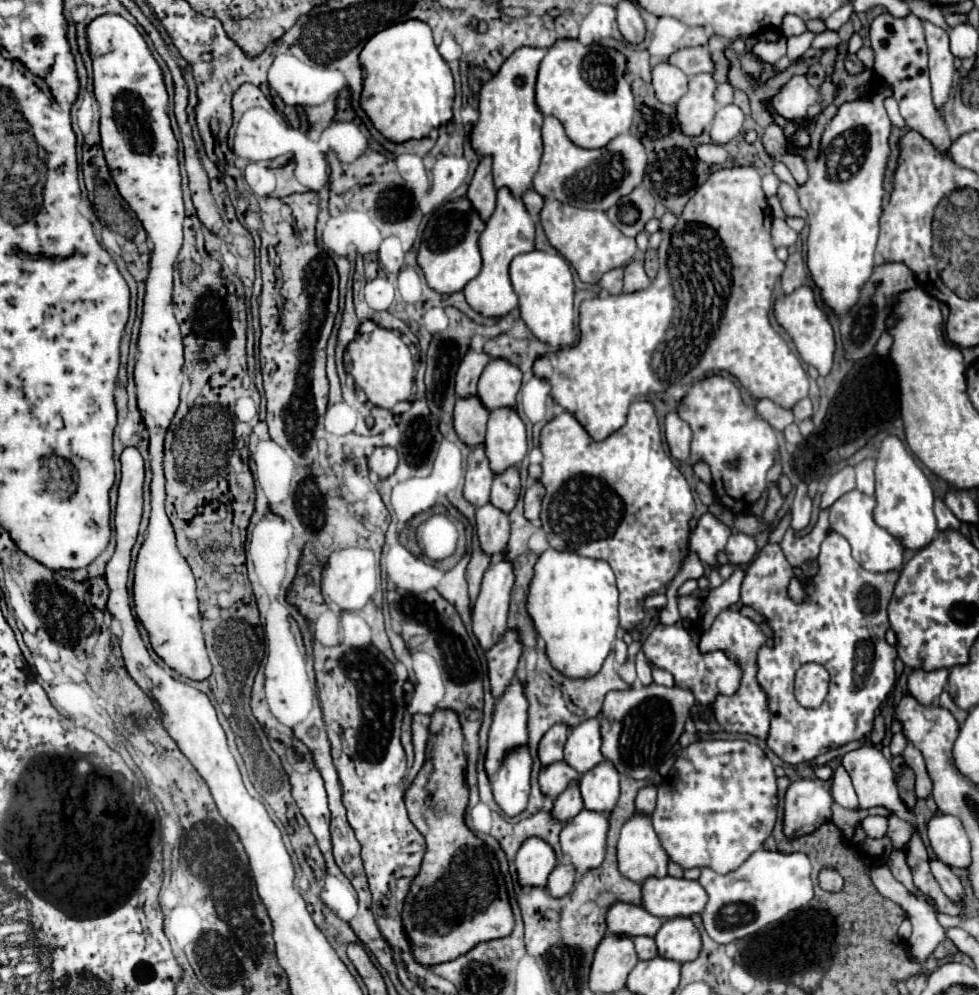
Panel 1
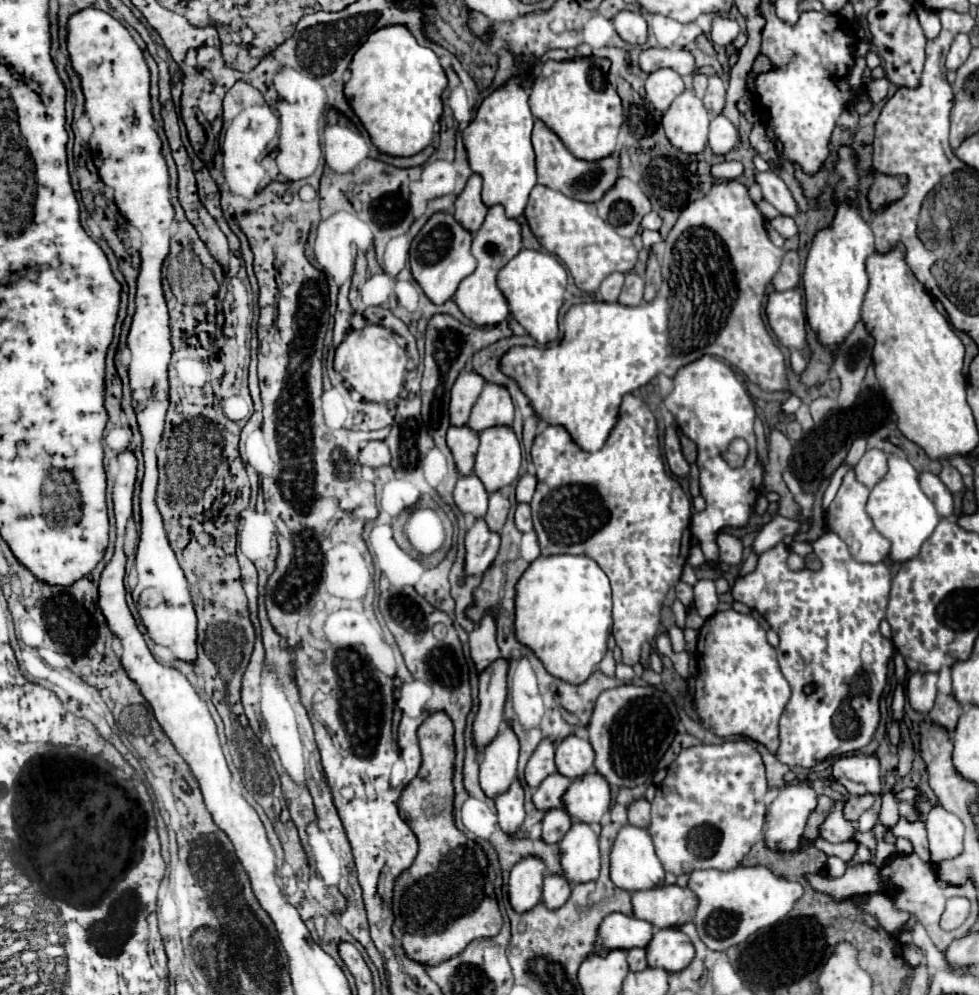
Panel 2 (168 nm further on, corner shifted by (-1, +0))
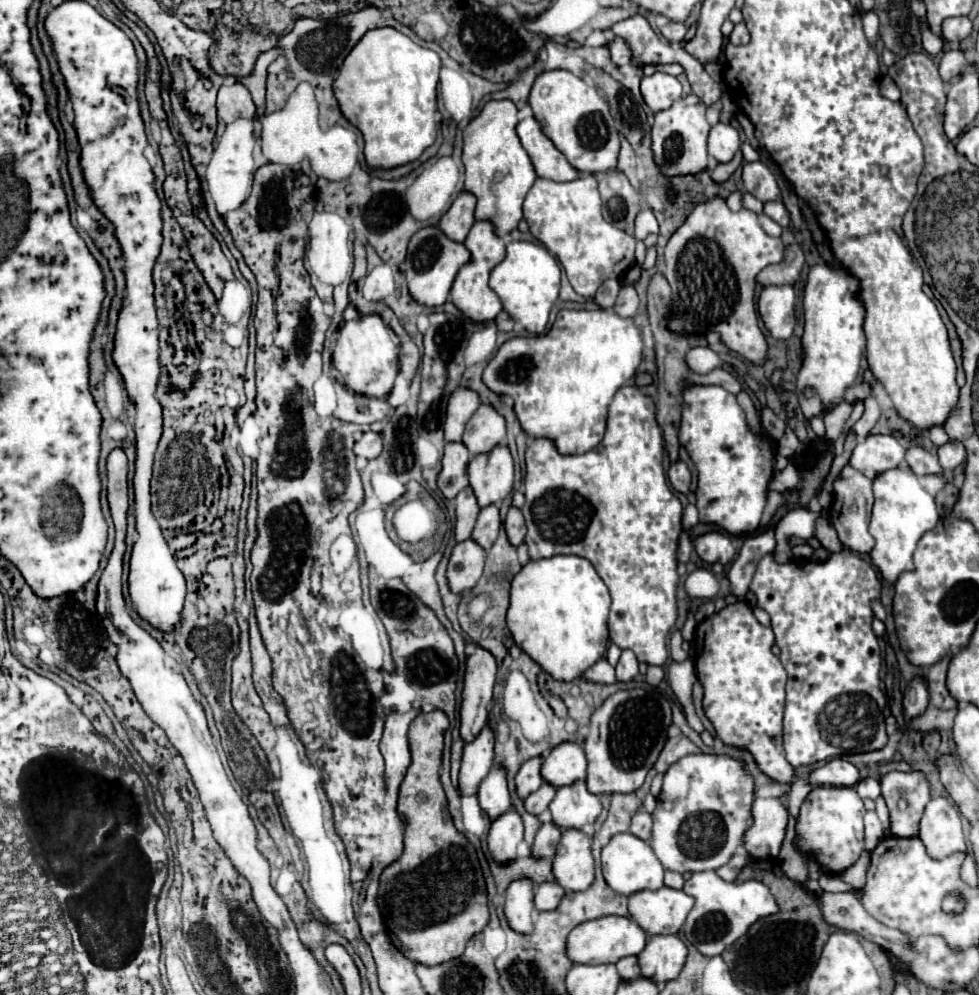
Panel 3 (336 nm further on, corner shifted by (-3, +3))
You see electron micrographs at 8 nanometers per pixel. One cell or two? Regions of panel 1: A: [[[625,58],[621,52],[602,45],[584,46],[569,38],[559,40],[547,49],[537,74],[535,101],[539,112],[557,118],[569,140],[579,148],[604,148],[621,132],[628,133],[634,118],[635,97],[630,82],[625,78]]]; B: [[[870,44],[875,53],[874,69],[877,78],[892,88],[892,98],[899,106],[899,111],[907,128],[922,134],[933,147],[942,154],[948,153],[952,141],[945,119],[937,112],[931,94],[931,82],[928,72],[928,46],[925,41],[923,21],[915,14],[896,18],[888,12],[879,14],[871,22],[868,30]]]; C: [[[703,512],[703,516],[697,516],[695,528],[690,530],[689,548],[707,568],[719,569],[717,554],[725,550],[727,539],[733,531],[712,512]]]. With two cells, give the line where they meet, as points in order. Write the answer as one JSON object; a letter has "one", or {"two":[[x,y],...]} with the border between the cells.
{"A":"one","B":"one","C":"one"}

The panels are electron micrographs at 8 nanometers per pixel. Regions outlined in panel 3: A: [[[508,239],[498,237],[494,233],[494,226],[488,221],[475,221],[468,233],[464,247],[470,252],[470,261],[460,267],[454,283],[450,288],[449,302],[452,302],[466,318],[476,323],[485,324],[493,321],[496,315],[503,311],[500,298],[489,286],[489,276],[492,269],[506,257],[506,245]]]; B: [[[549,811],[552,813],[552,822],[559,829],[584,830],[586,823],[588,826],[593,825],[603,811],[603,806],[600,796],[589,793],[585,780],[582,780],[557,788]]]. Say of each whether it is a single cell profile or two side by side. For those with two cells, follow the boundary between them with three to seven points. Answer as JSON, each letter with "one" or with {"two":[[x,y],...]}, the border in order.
{"A":"one","B":"one"}

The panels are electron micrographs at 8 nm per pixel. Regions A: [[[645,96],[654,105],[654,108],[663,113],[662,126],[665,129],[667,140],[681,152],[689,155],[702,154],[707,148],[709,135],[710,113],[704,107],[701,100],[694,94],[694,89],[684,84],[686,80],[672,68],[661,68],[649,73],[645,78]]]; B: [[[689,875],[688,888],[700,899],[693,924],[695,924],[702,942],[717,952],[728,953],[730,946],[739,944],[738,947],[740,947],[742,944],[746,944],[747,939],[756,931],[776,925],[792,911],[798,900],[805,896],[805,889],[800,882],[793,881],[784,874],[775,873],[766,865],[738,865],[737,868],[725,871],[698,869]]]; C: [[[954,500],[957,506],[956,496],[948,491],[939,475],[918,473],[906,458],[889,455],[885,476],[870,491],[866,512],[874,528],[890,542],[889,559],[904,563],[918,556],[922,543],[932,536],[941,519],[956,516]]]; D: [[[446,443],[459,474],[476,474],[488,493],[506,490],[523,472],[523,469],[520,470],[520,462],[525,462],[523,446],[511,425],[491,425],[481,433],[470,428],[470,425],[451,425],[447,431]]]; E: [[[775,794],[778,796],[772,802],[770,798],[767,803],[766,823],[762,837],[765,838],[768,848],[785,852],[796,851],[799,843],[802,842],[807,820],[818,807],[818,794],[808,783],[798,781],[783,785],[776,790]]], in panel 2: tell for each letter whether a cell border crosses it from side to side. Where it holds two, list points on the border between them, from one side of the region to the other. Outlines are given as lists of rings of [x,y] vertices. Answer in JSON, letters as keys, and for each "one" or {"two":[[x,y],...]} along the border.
{"A":{"two":[[686,86],[671,102],[664,113]]},"B":"one","C":{"two":[[919,473],[921,491],[930,500],[941,518]]},"D":{"two":[[480,433],[479,445],[475,453],[472,469],[473,472]]},"E":"one"}

